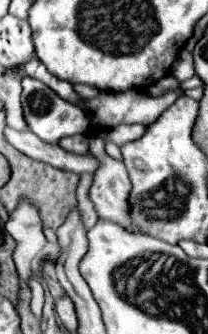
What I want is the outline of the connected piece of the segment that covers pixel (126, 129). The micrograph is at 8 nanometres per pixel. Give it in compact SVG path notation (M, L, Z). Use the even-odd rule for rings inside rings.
M123 124L123 126L111 128L109 140L115 142L117 146L123 146L123 144L127 144L127 142L137 140L139 136L143 136L143 132L145 132L145 126L141 126L141 124Z

